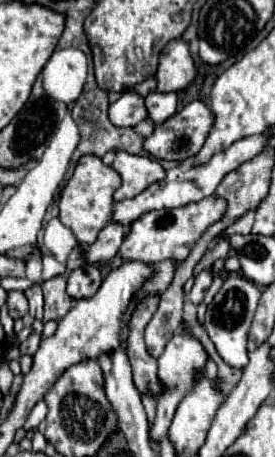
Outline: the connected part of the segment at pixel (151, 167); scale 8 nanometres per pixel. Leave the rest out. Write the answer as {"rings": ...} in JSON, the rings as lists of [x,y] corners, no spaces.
{"rings":[[[118,151],[112,167],[120,173],[122,185],[114,193],[114,201],[122,201],[126,197],[136,197],[150,185],[150,181],[160,181],[166,171],[156,159],[144,155],[132,155],[126,151]]]}

